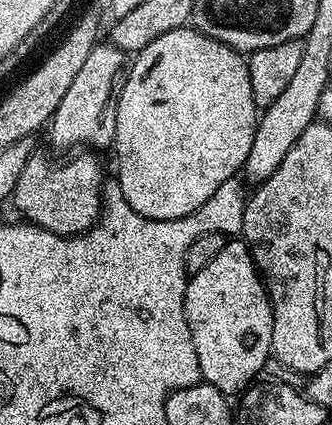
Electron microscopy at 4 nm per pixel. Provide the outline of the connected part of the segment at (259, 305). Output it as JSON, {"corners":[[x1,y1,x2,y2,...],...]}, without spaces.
{"corners":[[227,241,200,272,188,278,184,313,206,382,228,397,238,396,256,382,255,374,262,372,272,358,273,309,246,243]]}

